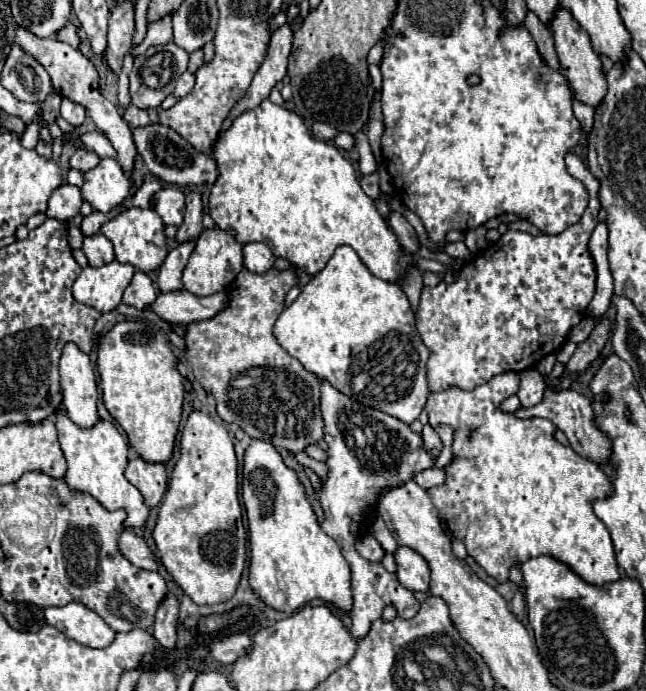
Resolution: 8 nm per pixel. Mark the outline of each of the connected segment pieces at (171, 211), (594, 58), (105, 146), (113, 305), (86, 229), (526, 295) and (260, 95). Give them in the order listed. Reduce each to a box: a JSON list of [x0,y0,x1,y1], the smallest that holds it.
[[153,187,185,225],[549,7,607,107],[81,131,115,159],[73,261,133,313],[81,207,125,237],[415,153,599,391],[223,3,301,129]]

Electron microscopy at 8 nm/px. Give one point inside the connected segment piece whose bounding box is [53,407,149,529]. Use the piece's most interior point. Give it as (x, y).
(96, 457)

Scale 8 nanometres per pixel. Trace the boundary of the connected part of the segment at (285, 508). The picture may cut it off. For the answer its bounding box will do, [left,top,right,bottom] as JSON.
[241,439,351,613]

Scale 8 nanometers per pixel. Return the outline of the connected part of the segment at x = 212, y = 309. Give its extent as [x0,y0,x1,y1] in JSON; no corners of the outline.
[149,289,227,325]

